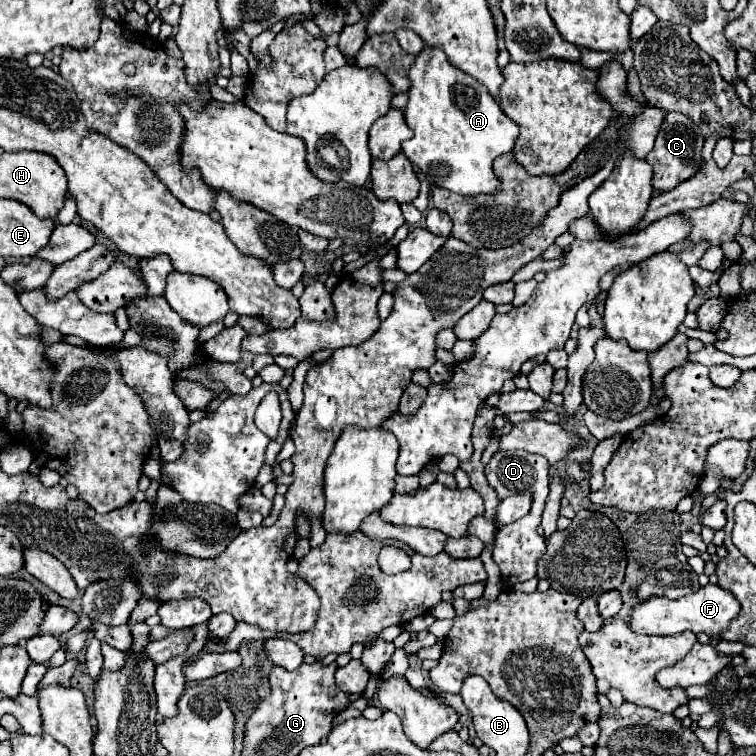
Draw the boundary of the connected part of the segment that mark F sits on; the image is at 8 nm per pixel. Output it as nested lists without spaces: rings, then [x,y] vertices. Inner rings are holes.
[[[704,585],[696,593],[680,597],[676,601],[670,601],[666,597],[652,597],[632,609],[632,629],[640,635],[678,635],[684,631],[692,633],[706,633],[708,637],[716,637],[716,643],[720,641],[722,631],[728,629],[728,625],[736,619],[740,613],[740,603],[738,599],[722,589],[720,585]]]

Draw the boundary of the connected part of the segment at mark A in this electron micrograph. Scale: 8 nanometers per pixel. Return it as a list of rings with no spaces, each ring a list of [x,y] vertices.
[[[424,47],[424,51],[416,57],[416,61],[414,61],[414,65],[412,65],[412,71],[410,71],[408,75],[410,75],[412,83],[410,83],[410,99],[408,99],[408,105],[406,105],[406,109],[404,109],[404,117],[406,117],[408,127],[414,131],[414,137],[402,143],[402,151],[406,153],[406,157],[408,157],[422,173],[426,173],[426,175],[432,179],[434,185],[438,185],[438,187],[442,187],[442,189],[448,189],[448,191],[452,191],[452,193],[468,195],[468,197],[470,197],[470,195],[494,195],[494,193],[502,191],[500,177],[496,177],[496,173],[494,173],[494,169],[492,169],[492,163],[494,163],[496,157],[514,151],[514,145],[516,145],[516,139],[518,139],[518,125],[516,125],[510,117],[504,115],[504,111],[500,109],[500,105],[492,99],[492,95],[488,93],[488,89],[486,89],[482,83],[478,83],[476,79],[472,79],[470,75],[466,75],[464,71],[460,71],[458,67],[450,65],[448,59],[446,59],[446,55],[444,55],[444,51],[440,51],[440,49],[436,49],[436,47]]]

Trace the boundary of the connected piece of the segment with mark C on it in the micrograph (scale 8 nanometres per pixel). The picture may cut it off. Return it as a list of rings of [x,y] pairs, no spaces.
[[[664,111],[664,121],[656,135],[654,149],[646,155],[646,161],[654,167],[654,179],[652,179],[654,189],[670,191],[672,187],[676,187],[676,183],[690,179],[700,167],[702,145],[704,145],[704,137],[700,135],[696,123],[692,123],[686,115],[678,111]]]

